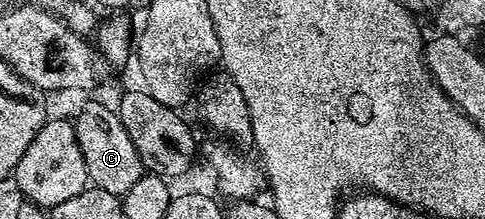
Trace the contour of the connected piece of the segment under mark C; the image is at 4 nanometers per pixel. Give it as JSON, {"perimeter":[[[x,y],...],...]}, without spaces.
{"perimeter":[[[88,103],[74,115],[74,122],[78,149],[82,151],[82,161],[86,165],[89,182],[106,190],[106,193],[123,197],[146,170],[117,112],[104,103]]]}

